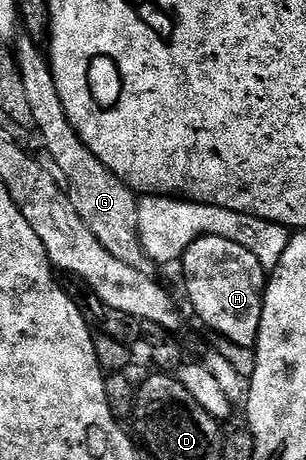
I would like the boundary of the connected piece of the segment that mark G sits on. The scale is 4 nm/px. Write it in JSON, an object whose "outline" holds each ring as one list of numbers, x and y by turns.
{"outline":[[23,34,18,37,17,59,21,74,21,79,25,84,26,97,33,110,35,121,34,131,43,139,42,147,57,162,57,167,61,169,61,174,65,174,65,191,73,202,73,210,81,214,81,222,93,230,93,236,113,258,119,262,125,262,125,266,133,266,133,270,141,270,147,276,155,276,156,265,151,263,151,259,145,254,141,246,141,238,137,230,137,206,139,196,132,192,121,178,117,178,107,167,102,164,81,142,77,130,69,122,69,114,65,114,65,106,61,106,61,84,51,73,52,61,43,57,40,45,32,36]]}

